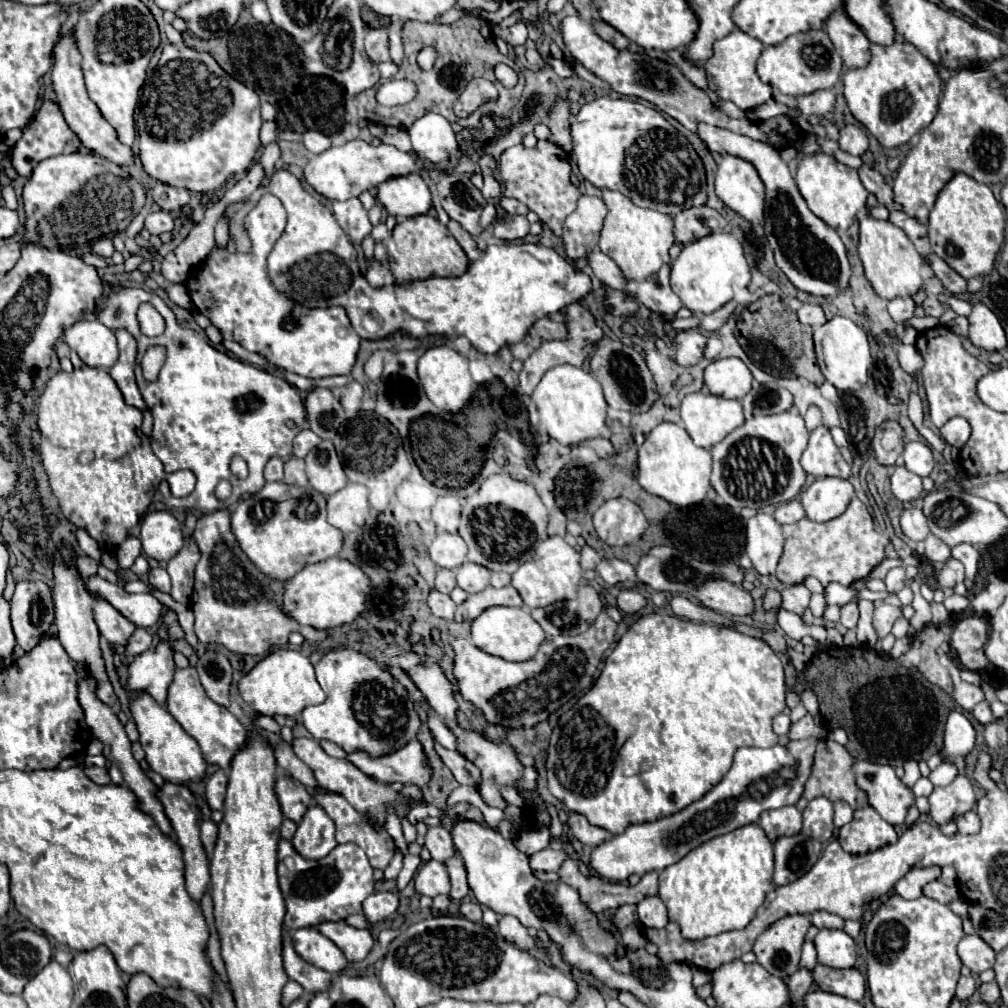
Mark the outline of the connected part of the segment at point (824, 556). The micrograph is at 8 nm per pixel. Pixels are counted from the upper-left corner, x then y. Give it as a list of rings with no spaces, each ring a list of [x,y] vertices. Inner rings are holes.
[[[852,498],[846,512],[828,522],[814,522],[802,518],[796,524],[784,526],[784,552],[776,568],[776,576],[782,584],[800,584],[806,576],[814,576],[826,586],[828,582],[838,582],[850,586],[854,580],[860,580],[870,574],[870,570],[884,560],[884,548],[888,538],[874,530],[872,516],[868,508]]]

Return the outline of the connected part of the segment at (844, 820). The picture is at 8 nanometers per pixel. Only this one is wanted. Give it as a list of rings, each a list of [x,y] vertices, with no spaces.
[[[834,802],[834,826],[842,828],[844,824],[848,824],[852,820],[852,808],[844,802]]]

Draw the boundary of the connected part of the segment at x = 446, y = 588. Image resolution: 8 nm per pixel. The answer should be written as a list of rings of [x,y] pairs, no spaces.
[[[438,570],[436,574],[436,590],[444,592],[444,594],[450,594],[452,590],[456,588],[456,576],[452,570]]]

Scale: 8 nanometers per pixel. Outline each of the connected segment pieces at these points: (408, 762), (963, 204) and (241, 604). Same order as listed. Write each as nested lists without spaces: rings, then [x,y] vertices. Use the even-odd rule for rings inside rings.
[[[418,740],[408,742],[402,750],[388,756],[370,758],[364,752],[352,752],[348,760],[356,764],[364,774],[372,774],[382,782],[414,784],[422,788],[432,778],[432,766]]]
[[[960,172],[938,194],[938,200],[930,212],[928,238],[932,250],[960,276],[986,276],[992,270],[1004,242],[1004,226],[1006,216],[992,190]]]
[[[220,510],[204,514],[196,522],[194,540],[200,550],[200,560],[196,564],[196,582],[190,608],[196,616],[194,632],[200,642],[220,642],[236,654],[264,654],[270,648],[286,646],[292,632],[300,632],[306,640],[314,642],[326,636],[326,632],[302,626],[284,614],[280,608],[284,582],[268,580],[244,556],[230,530],[228,512]]]

